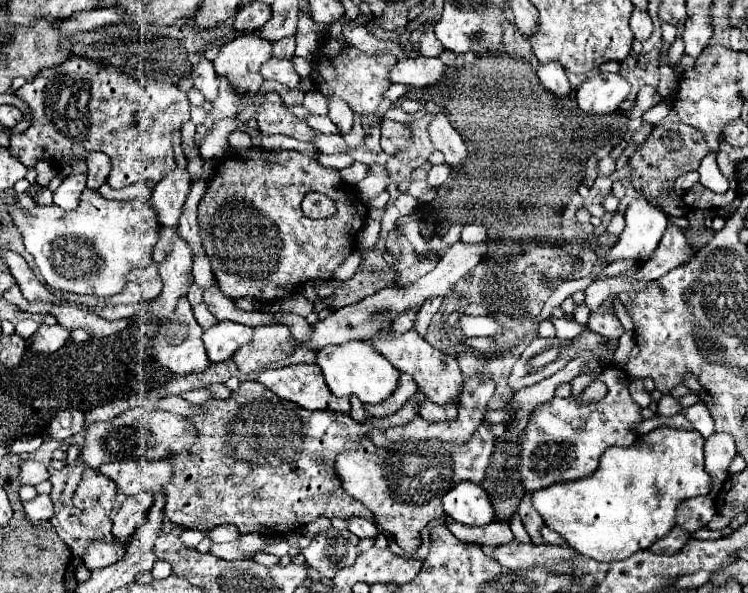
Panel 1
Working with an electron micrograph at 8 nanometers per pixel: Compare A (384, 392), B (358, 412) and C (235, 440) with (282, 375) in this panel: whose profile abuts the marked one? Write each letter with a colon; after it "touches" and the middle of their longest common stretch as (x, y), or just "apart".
A: touches (327, 384)
B: touches (349, 405)
C: touches (296, 403)

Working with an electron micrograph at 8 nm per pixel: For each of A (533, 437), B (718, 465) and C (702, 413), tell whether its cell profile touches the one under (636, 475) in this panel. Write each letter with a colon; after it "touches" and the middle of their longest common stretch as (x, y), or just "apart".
A: touches (590, 473)
B: touches (704, 461)
C: touches (700, 433)

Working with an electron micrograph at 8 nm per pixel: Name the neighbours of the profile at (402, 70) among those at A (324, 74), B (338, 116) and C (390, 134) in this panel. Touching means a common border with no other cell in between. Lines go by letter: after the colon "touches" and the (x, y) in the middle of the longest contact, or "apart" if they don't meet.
A: touches (391, 70)
B: apart
C: apart

